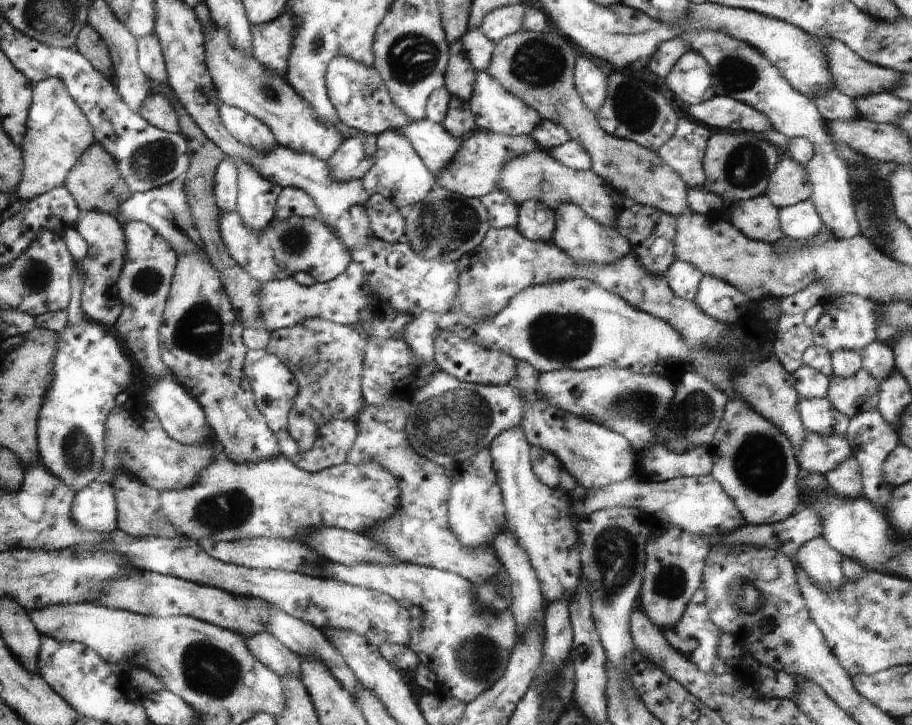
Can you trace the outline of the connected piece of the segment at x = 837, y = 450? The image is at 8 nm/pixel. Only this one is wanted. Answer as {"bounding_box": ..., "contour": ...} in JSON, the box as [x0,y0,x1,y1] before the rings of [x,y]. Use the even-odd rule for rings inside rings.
{"bounding_box":[798,432,854,475],"contour":[[[806,432],[798,459],[805,474],[825,475],[852,457],[854,449],[845,434],[824,436]]]}

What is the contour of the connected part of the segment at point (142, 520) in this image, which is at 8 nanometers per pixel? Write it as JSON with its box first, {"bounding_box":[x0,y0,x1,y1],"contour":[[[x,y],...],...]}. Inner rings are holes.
{"bounding_box":[110,471,183,539],"contour":[[[118,471],[110,482],[117,501],[117,528],[133,537],[168,537],[183,539],[174,532],[161,511],[161,492],[138,482],[133,474]]]}

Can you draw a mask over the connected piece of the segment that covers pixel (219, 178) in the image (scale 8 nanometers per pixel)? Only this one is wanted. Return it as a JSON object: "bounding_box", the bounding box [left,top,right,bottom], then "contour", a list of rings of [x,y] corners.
{"bounding_box":[215,157,237,212],"contour":[[[227,157],[217,168],[215,176],[216,201],[221,212],[237,210],[237,165]]]}

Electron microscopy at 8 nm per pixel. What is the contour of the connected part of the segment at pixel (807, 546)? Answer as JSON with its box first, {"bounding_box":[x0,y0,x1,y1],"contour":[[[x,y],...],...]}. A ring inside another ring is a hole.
{"bounding_box":[794,536,844,589],"contour":[[[822,536],[804,543],[794,556],[797,567],[819,587],[837,589],[844,578],[841,569],[842,554],[834,550]]]}

